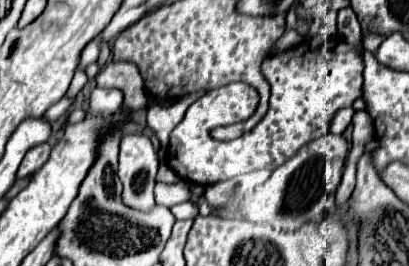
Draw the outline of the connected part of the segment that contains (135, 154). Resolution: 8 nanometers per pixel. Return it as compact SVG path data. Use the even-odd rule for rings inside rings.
M124 135L120 143L118 177L124 185L124 205L148 211L156 205L154 185L158 171L158 153L146 135Z

